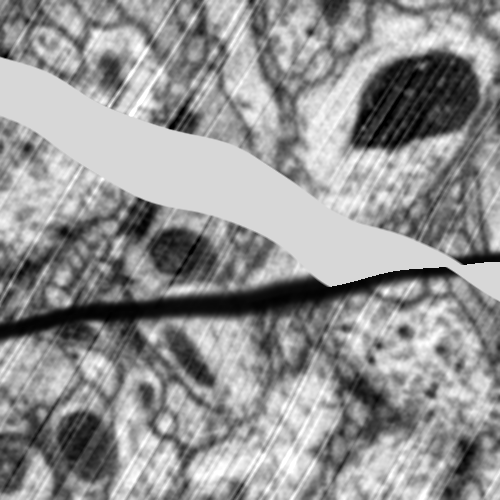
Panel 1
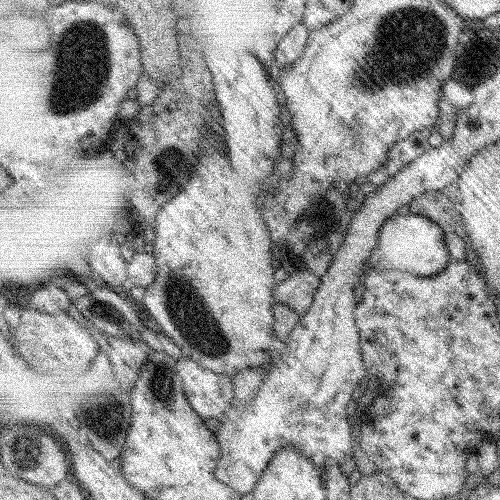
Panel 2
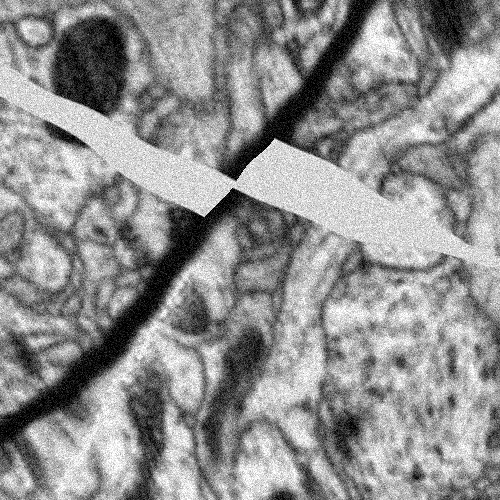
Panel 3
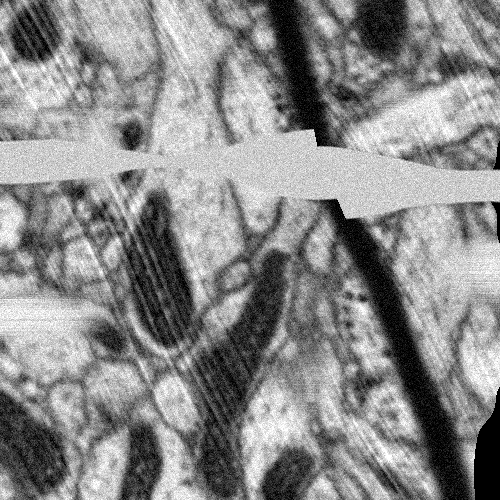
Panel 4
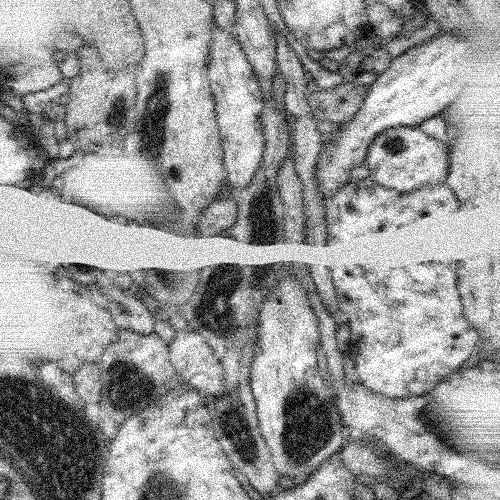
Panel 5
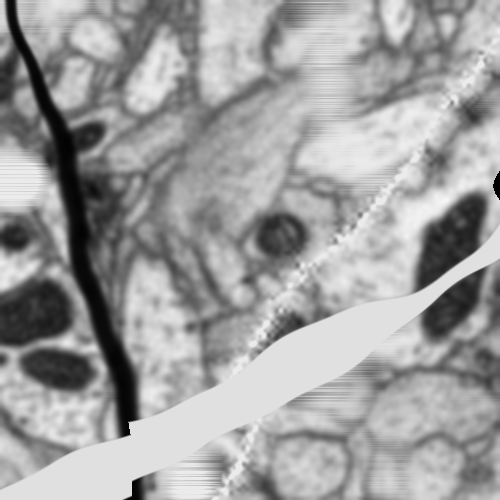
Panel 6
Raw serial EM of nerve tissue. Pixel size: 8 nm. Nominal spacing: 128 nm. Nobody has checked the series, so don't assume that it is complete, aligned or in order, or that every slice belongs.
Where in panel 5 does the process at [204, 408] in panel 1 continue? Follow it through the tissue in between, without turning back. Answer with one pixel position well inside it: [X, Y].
[192, 354]

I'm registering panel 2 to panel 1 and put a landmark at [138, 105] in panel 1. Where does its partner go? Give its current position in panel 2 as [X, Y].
[117, 85]

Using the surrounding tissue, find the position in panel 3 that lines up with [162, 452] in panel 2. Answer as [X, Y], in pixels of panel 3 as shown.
[140, 437]

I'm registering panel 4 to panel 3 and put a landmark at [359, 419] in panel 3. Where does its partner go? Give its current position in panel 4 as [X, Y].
[379, 377]

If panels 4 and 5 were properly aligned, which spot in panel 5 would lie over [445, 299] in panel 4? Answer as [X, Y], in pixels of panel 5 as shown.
[490, 187]

